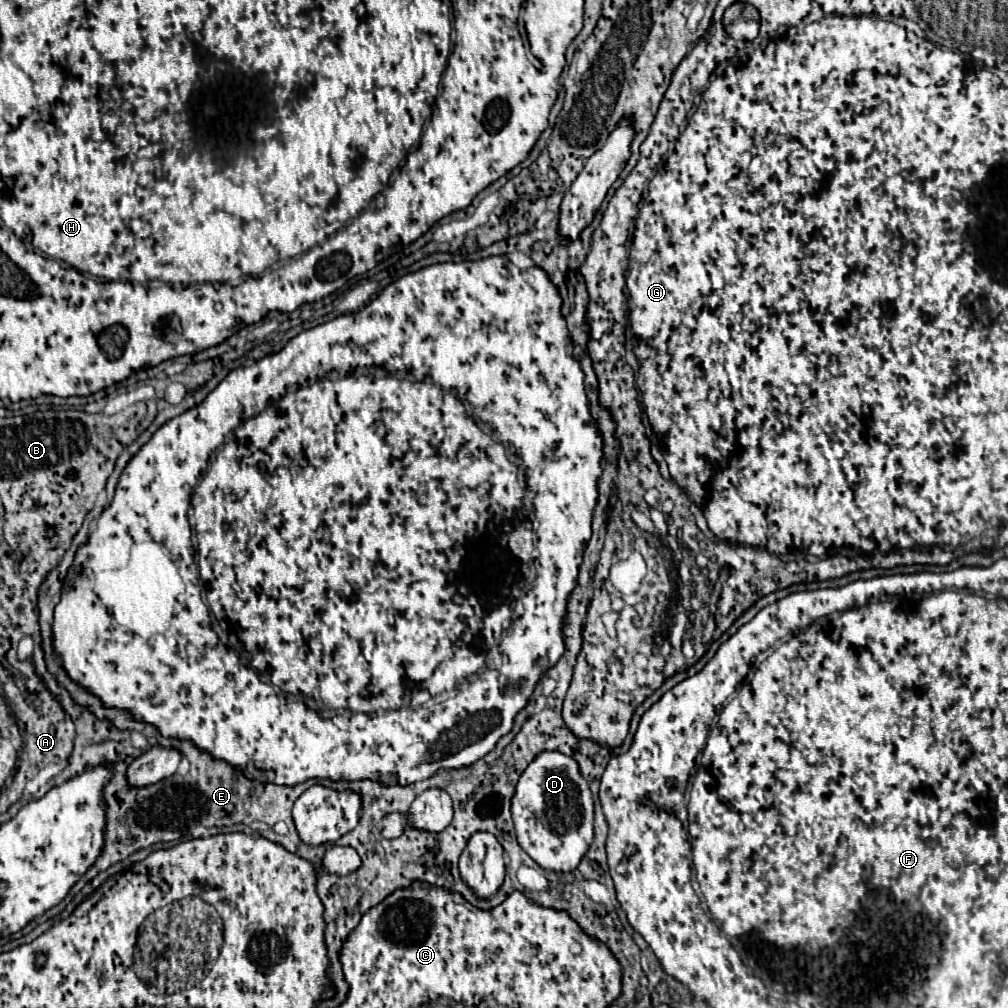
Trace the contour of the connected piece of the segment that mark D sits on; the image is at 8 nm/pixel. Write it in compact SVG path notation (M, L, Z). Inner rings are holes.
M540 753L522 773L516 795L512 797L512 819L520 847L546 871L570 873L574 871L594 841L594 805L586 779L578 771L578 763L562 753Z

